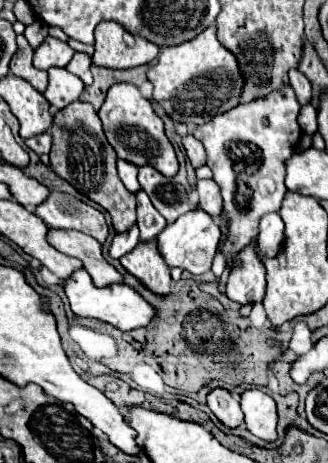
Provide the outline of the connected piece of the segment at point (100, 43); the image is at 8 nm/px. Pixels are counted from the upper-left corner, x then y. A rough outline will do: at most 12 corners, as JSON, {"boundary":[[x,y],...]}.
{"boundary":[[119,23],[95,29],[93,63],[131,69],[151,63],[155,43]]}

